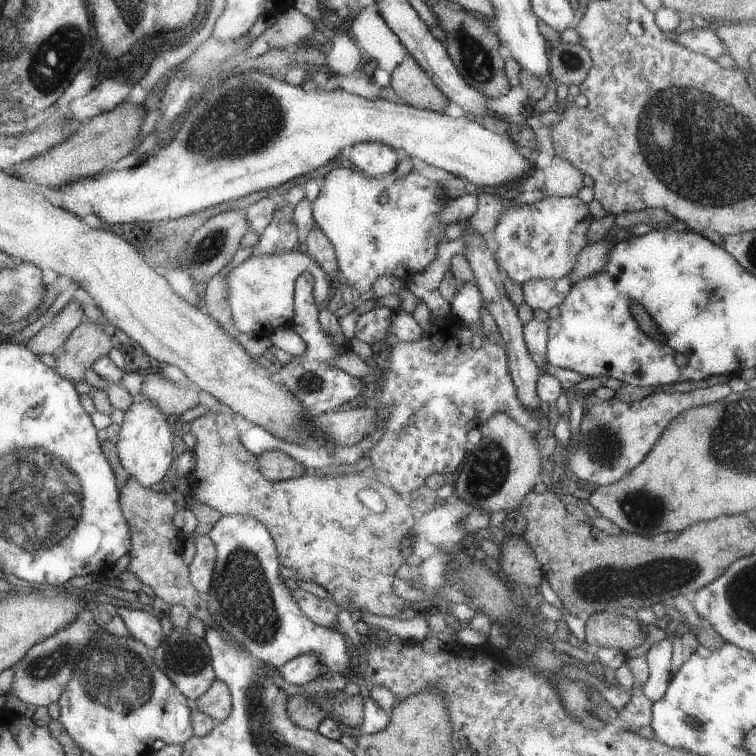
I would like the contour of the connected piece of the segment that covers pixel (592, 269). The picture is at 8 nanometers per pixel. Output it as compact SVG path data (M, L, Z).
M602 241L588 244L576 258L574 269L571 273L573 283L581 282L584 278L598 273L607 260L609 250L614 242Z

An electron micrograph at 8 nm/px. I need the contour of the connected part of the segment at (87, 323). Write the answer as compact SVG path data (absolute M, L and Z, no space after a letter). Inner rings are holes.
M91 314L72 330L68 340L55 354L53 369L75 384L85 377L85 370L98 358L108 355L112 348L110 338L96 322L96 315Z

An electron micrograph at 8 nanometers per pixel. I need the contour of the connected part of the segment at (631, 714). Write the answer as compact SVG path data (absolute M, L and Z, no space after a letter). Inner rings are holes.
M635 685L632 698L617 714L626 730L636 733L639 729L652 723L653 703L643 694L642 687Z

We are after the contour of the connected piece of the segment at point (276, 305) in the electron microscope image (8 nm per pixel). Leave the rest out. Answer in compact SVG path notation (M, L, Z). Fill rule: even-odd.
M304 248L289 252L252 255L227 276L227 300L233 315L234 330L253 334L257 337L270 337L280 326L291 326L295 314L295 283L298 276L309 273L314 276L313 296L316 304L324 302L330 295L331 284L320 266L309 258Z

